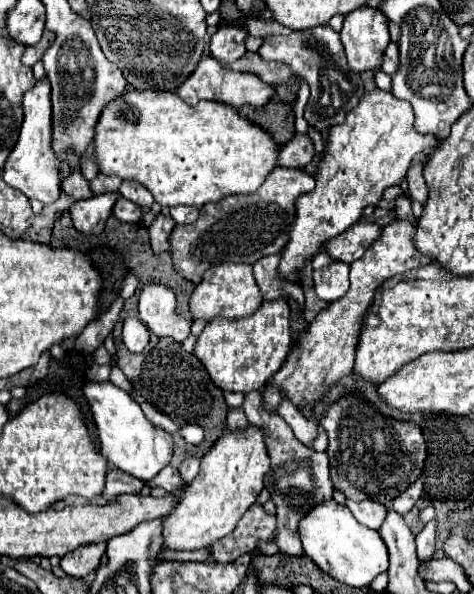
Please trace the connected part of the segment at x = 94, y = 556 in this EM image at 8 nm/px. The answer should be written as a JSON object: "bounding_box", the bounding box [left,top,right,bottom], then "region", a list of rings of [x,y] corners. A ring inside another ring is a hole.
{"bounding_box":[61,542,105,578],"region":[[[99,542],[95,546],[81,546],[79,550],[73,550],[71,554],[65,554],[61,558],[61,568],[73,578],[83,578],[101,564],[103,556],[105,556],[105,542]]]}

